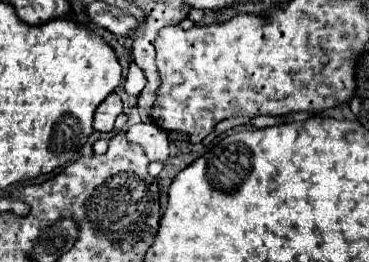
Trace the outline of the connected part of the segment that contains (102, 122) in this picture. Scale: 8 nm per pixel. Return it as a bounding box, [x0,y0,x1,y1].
[94,94,122,132]

